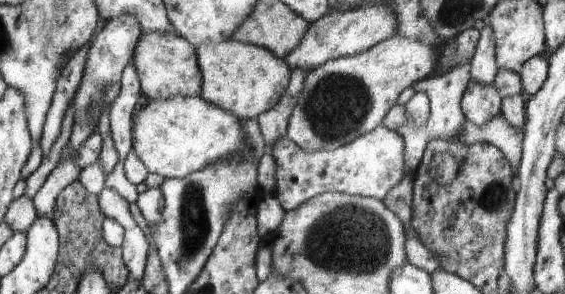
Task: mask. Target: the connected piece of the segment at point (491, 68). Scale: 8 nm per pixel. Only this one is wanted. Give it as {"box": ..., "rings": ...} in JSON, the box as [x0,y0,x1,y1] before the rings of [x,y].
{"box":[469,23,498,85],"rings":[[[486,23],[481,31],[481,38],[477,43],[475,55],[470,61],[469,83],[475,81],[479,85],[494,85],[498,68],[495,61],[495,45],[493,45],[493,31]]]}

